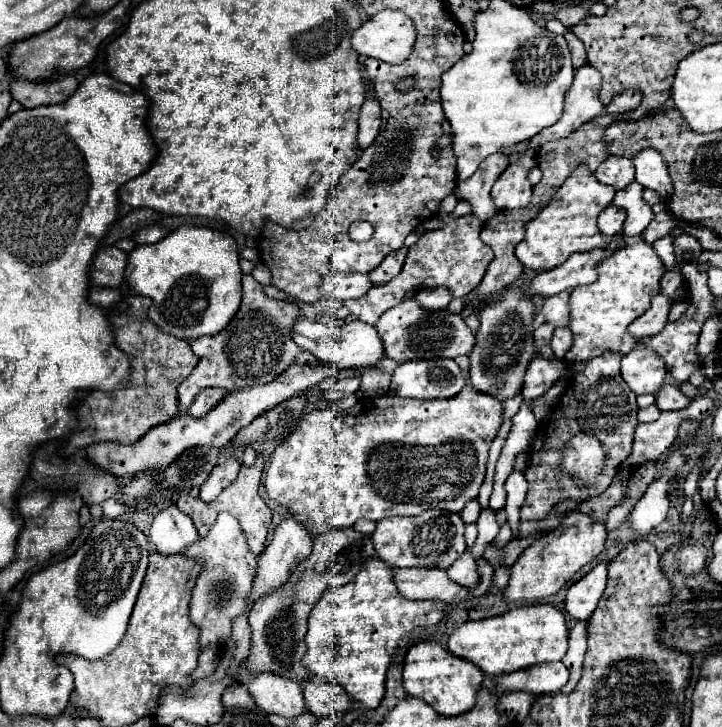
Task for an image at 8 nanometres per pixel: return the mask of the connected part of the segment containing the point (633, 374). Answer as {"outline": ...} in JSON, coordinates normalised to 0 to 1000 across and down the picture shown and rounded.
{"outline":[[[884,476],[861,492],[859,514],[881,542],[909,542],[920,528],[922,503],[911,487]]]}

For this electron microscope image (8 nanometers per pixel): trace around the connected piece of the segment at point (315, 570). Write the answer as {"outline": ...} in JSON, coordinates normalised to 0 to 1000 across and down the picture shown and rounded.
{"outline":[[[490,726],[457,729],[454,735],[443,735],[443,740],[435,740],[432,762],[410,779],[399,801],[377,812],[377,817],[360,820],[349,831],[349,839],[343,845],[349,867],[343,919],[352,924],[374,922],[413,938],[421,935],[427,930],[427,924],[418,916],[418,902],[424,897],[421,875],[432,834],[440,828],[440,823],[454,806],[471,806],[485,801],[501,781],[504,770],[512,765],[518,765],[515,740],[510,735],[493,732]]]}

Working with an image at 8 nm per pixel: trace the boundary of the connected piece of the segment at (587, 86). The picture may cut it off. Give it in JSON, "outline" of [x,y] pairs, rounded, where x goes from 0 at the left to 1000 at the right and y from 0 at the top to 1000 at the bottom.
{"outline":[[[817,88],[803,91],[798,96],[795,116],[784,129],[778,162],[770,171],[759,173],[759,179],[751,179],[748,184],[742,184],[742,190],[734,193],[734,201],[742,206],[753,195],[784,190],[789,182],[795,182],[798,176],[812,171],[817,162],[837,157],[839,146],[828,135],[831,113],[834,113],[834,105],[823,91],[817,91]]]}

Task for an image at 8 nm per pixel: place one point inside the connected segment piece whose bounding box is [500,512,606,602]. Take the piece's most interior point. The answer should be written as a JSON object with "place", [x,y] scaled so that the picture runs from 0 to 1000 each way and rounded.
{"place":[759,774]}

